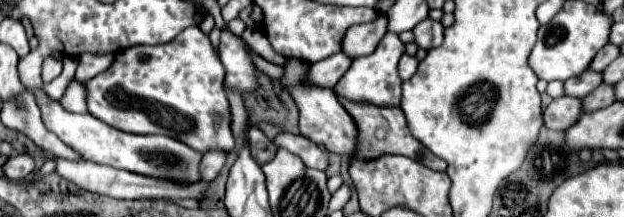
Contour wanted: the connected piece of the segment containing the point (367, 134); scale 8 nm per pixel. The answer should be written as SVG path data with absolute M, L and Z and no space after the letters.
M340 99L340 103L346 107L346 111L356 121L356 127L358 127L358 157L374 159L374 157L380 157L380 155L386 155L386 153L406 155L410 159L416 159L416 161L424 163L426 167L430 167L434 171L444 171L444 161L440 157L432 155L432 151L428 151L416 137L412 137L400 107L372 107L368 103L352 103L352 101L346 101L346 99Z

